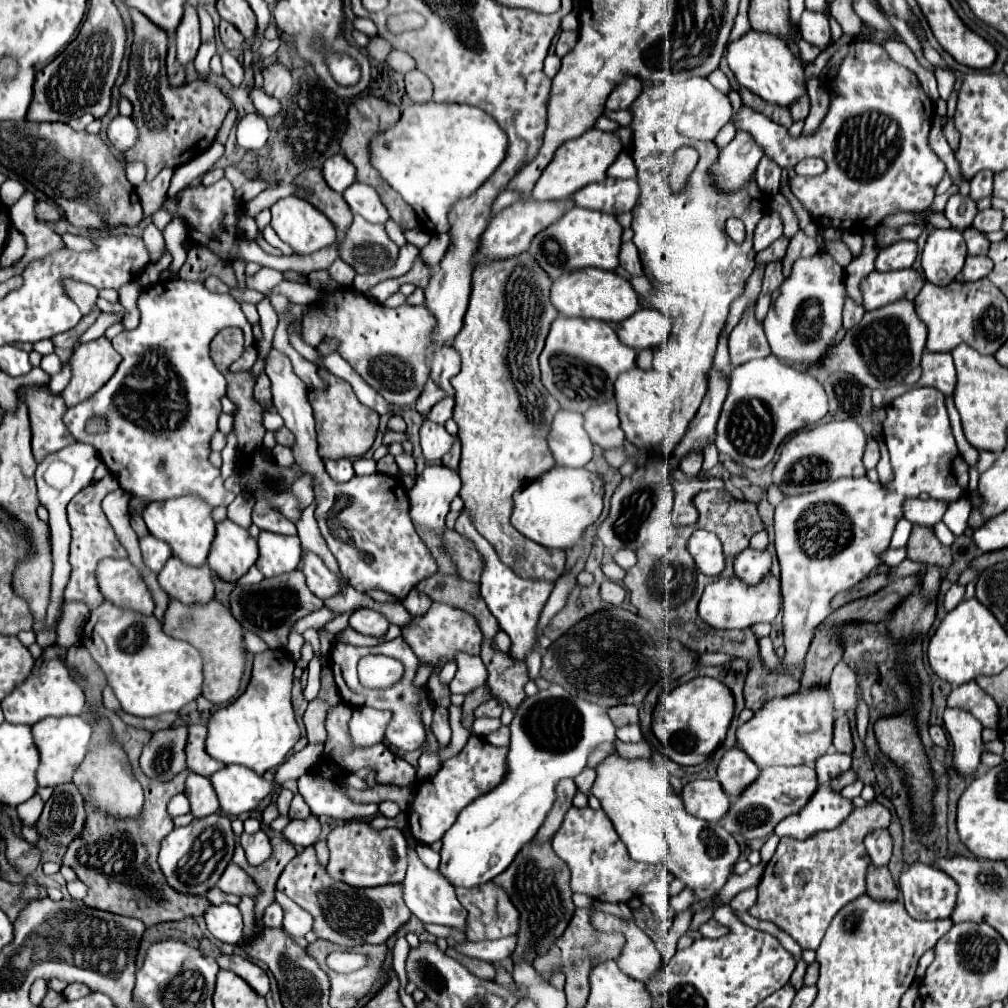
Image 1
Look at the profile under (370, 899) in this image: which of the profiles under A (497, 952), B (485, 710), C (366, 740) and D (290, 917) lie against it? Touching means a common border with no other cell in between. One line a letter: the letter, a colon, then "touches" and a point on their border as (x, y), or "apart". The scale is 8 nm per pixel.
A: apart
B: apart
C: apart
D: touches (299, 906)

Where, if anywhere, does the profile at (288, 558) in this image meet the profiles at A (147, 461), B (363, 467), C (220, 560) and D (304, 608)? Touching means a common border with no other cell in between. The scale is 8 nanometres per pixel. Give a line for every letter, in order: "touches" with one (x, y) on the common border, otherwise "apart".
A: apart
B: apart
C: touches (258, 551)
D: touches (282, 574)

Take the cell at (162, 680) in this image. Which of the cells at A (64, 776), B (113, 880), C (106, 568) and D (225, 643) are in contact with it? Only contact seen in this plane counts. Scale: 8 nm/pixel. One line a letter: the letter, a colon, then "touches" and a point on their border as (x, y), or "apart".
A: apart
B: touches (95, 662)
C: touches (128, 608)
D: touches (189, 644)

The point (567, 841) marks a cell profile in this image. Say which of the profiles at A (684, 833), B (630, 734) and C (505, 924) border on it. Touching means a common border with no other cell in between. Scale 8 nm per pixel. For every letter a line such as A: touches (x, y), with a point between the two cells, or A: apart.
A: touches (626, 846)
B: apart
C: apart

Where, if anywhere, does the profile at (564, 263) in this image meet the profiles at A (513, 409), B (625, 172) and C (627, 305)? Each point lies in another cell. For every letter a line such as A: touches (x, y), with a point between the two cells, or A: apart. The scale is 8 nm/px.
A: touches (540, 266)
B: apart
C: touches (584, 268)

